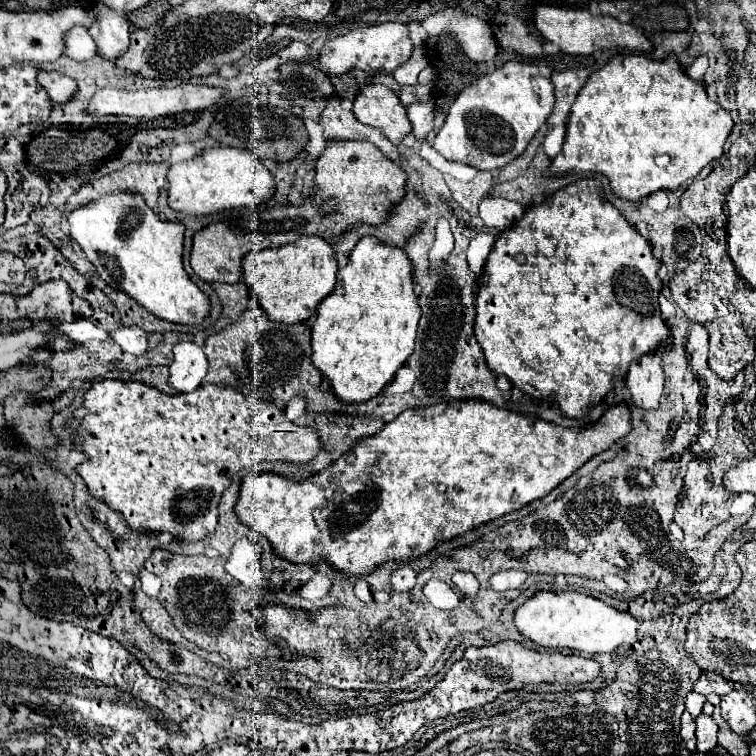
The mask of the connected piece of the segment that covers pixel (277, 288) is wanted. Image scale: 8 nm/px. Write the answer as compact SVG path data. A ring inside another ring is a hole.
M304 236L292 244L250 252L242 258L242 279L250 286L252 296L260 302L270 320L286 324L310 320L316 306L334 290L336 272L338 262L334 248L318 236Z

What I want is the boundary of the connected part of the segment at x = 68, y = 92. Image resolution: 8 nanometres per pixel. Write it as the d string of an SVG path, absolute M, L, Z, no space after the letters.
M40 70L38 72L38 82L46 88L48 96L52 98L52 102L66 102L76 92L76 82L70 76L60 74L60 72Z

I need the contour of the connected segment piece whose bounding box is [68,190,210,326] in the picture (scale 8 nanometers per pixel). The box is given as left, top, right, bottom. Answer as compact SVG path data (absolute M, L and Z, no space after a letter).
M108 192L98 200L92 200L84 206L74 208L68 212L68 224L70 234L86 254L86 258L94 264L98 276L112 288L126 292L132 296L138 304L142 304L148 312L152 312L158 318L164 318L168 322L176 324L200 324L208 312L210 302L208 296L188 278L184 266L182 266L182 238L184 238L184 224L182 222L170 222L162 220L158 214L154 214L140 192Z

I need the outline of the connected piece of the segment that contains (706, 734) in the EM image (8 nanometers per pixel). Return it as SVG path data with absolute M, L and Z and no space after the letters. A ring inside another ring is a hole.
M700 714L696 718L696 738L698 738L696 748L698 748L698 752L708 752L716 746L716 732L718 732L718 726L712 716Z

